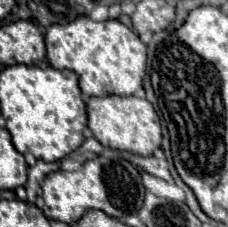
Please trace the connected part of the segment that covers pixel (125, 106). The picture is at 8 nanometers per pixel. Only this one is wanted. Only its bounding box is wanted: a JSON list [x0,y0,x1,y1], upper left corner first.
[86,96,162,156]

